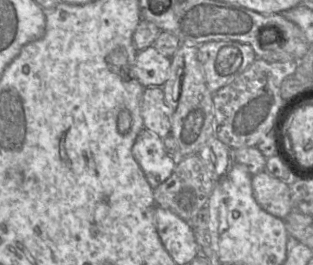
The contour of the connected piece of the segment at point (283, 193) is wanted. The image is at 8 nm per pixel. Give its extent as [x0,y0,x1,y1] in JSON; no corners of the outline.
[252,170,291,219]

